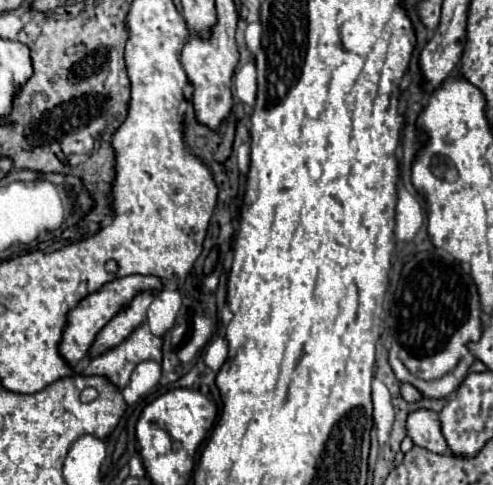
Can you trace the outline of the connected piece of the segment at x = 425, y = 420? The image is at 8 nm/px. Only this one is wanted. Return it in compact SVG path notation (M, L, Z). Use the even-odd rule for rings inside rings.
M416 410L408 416L408 436L420 448L426 448L434 454L448 454L448 444L440 432L438 414L430 410Z

